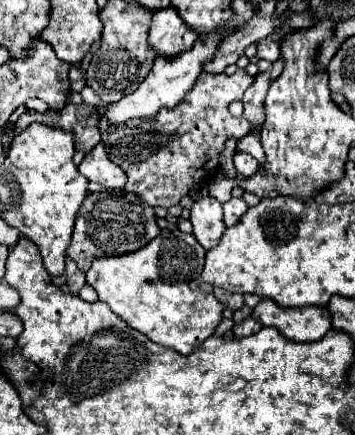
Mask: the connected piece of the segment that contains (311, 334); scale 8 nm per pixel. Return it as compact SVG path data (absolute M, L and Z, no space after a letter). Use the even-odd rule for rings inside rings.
M268 298L258 302L252 310L252 318L264 326L274 326L282 336L288 336L294 342L316 342L332 328L326 306L280 308Z

